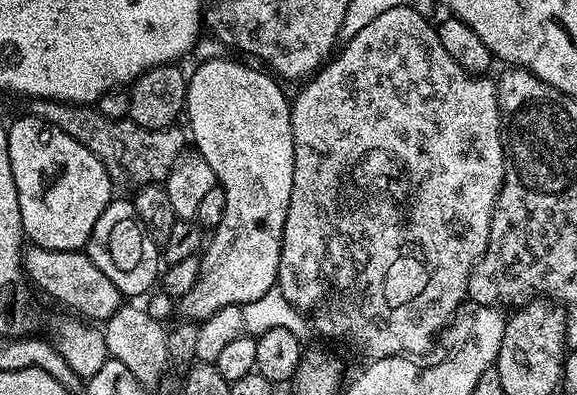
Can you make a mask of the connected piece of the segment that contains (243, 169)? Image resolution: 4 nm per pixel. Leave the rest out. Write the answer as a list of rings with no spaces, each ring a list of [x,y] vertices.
[[[212,58],[188,78],[186,130],[191,141],[196,141],[195,153],[210,164],[226,196],[226,212],[211,231],[212,243],[207,243],[200,258],[200,275],[194,288],[178,302],[188,320],[209,318],[218,308],[244,307],[277,285],[282,232],[294,180],[292,108],[281,83],[271,73],[252,66]]]

